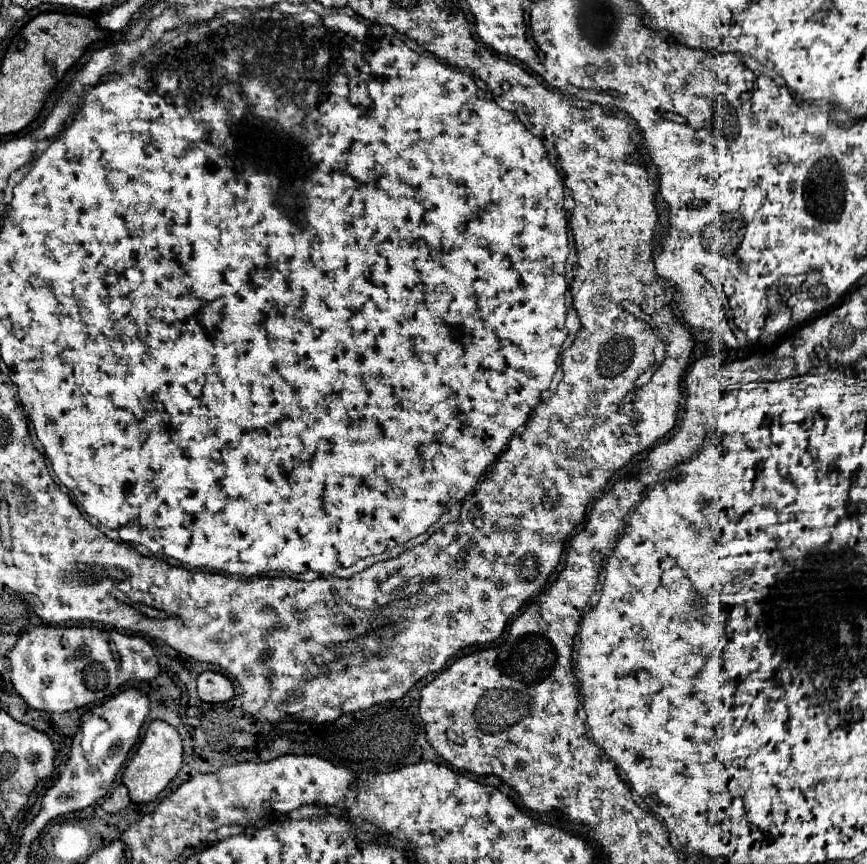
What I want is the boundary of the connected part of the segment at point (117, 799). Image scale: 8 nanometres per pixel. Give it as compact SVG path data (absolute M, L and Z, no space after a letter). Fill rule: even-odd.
M119 784L105 800L103 800L103 810L105 812L109 812L109 814L113 814L113 812L119 812L119 810L123 810L125 806L129 806L129 792L127 792L127 788L123 786L123 784Z

